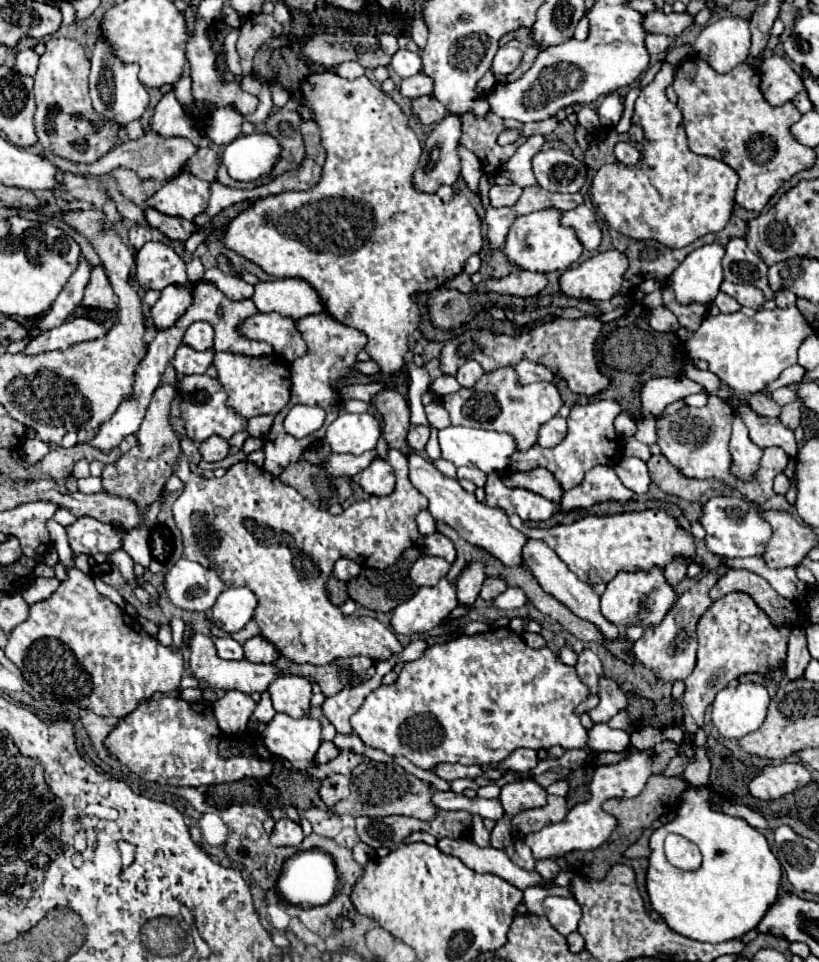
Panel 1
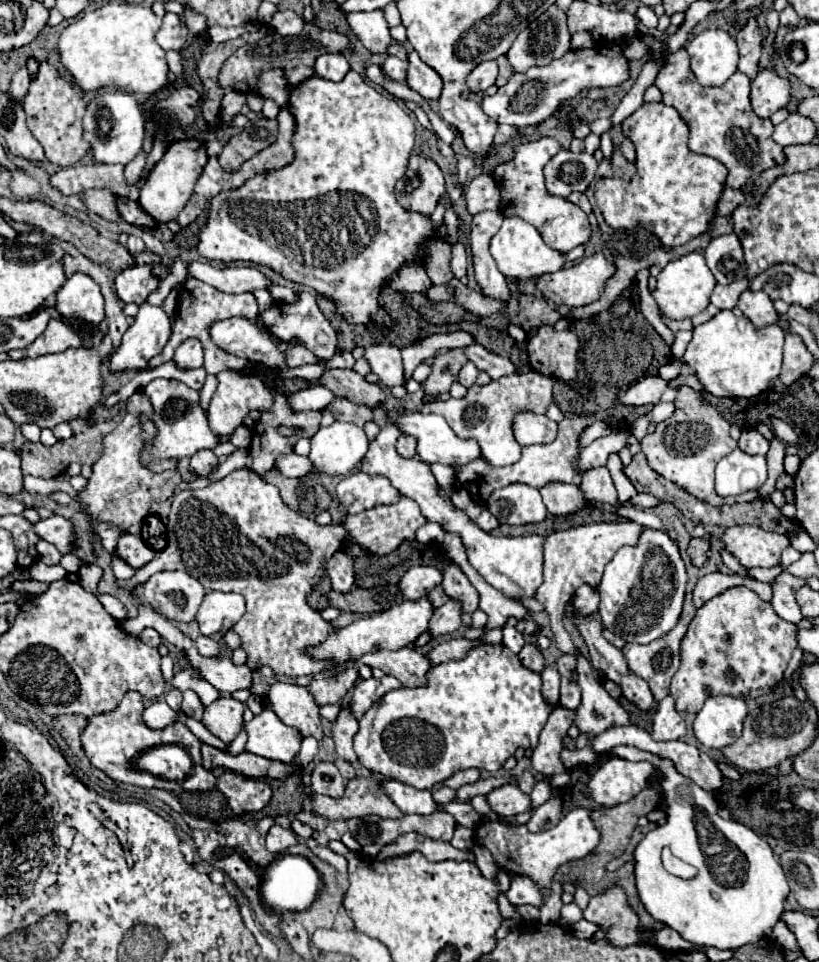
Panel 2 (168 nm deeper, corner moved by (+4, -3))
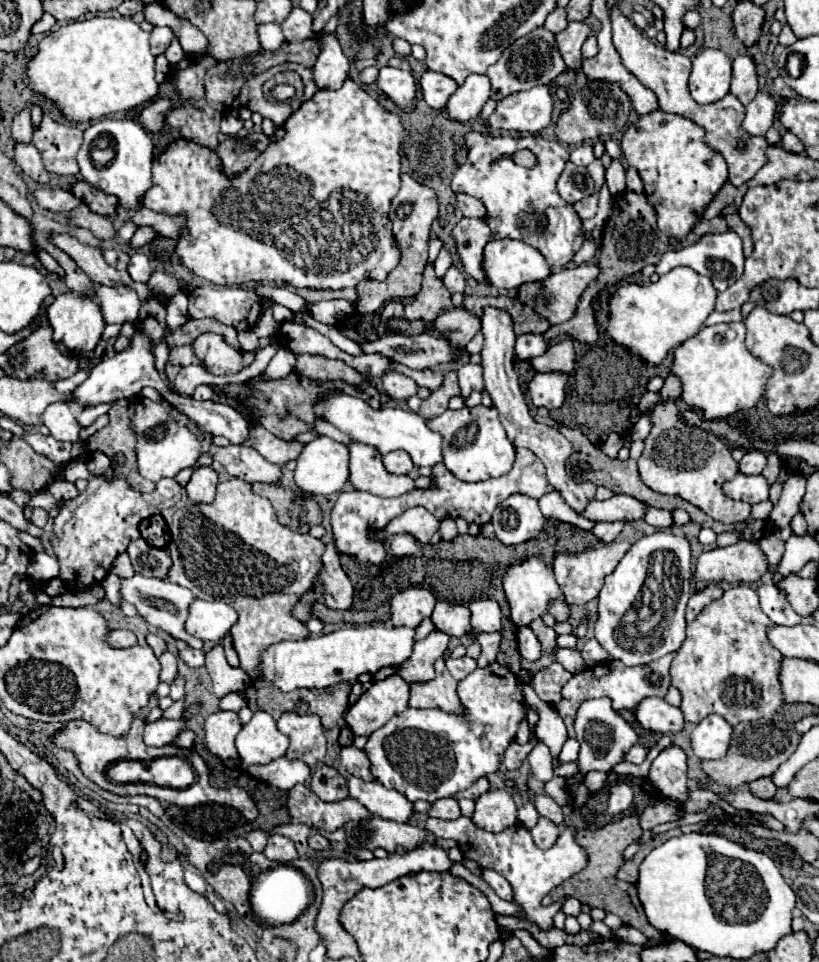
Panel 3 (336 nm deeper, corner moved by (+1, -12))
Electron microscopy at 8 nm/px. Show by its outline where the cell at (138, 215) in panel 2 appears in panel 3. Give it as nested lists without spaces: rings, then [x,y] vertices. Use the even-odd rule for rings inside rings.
[[[78,182],[72,192],[82,198],[90,210],[94,210],[96,214],[102,214],[102,216],[108,216],[108,218],[114,218],[116,216],[116,210],[118,210],[118,198],[116,196],[110,196],[106,192],[98,192],[98,188],[90,188],[90,184],[86,182]]]

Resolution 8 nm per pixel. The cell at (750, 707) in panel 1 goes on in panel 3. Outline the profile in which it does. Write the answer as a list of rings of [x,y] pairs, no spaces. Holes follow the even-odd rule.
[[[718,714],[706,716],[692,730],[692,750],[700,760],[716,760],[726,756],[732,738],[732,726]]]

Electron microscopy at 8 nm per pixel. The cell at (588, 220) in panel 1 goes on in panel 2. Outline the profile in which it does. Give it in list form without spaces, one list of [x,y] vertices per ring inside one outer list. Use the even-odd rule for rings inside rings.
[[[541,137],[531,143],[521,143],[513,151],[513,159],[497,165],[491,173],[491,177],[497,181],[497,185],[501,189],[501,209],[499,211],[503,213],[503,217],[521,217],[523,221],[527,221],[541,233],[543,241],[551,249],[567,253],[573,247],[589,241],[591,227],[589,227],[587,215],[577,205],[573,205],[571,201],[567,201],[563,197],[551,195],[545,187],[543,167],[547,165],[547,161],[553,155],[557,155],[559,149],[561,149],[561,145],[553,137]]]

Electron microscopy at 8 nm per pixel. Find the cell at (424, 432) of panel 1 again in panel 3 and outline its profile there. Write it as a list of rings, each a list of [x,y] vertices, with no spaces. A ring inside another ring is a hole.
[[[390,452],[384,456],[384,466],[388,472],[392,474],[408,474],[414,464],[410,460],[410,456],[406,456],[406,452]]]

